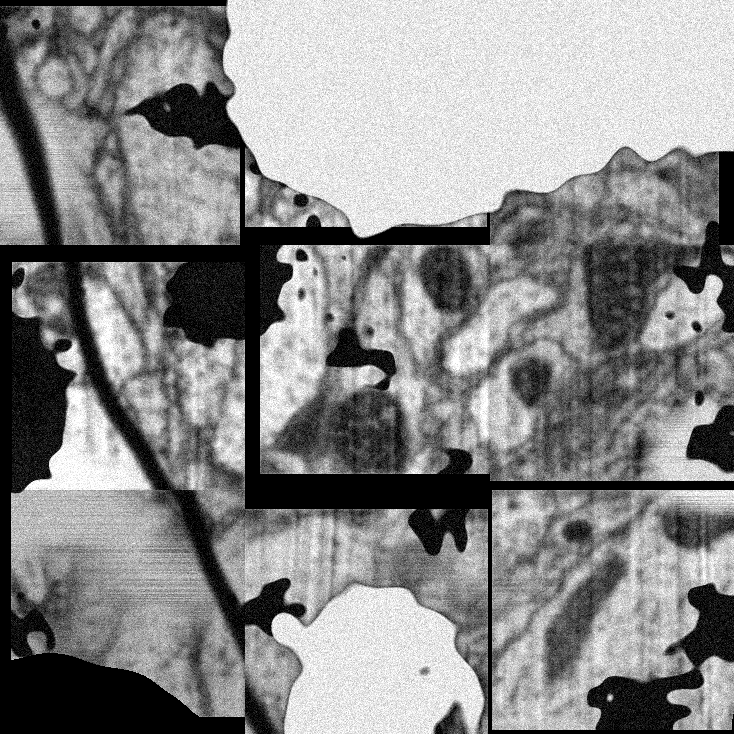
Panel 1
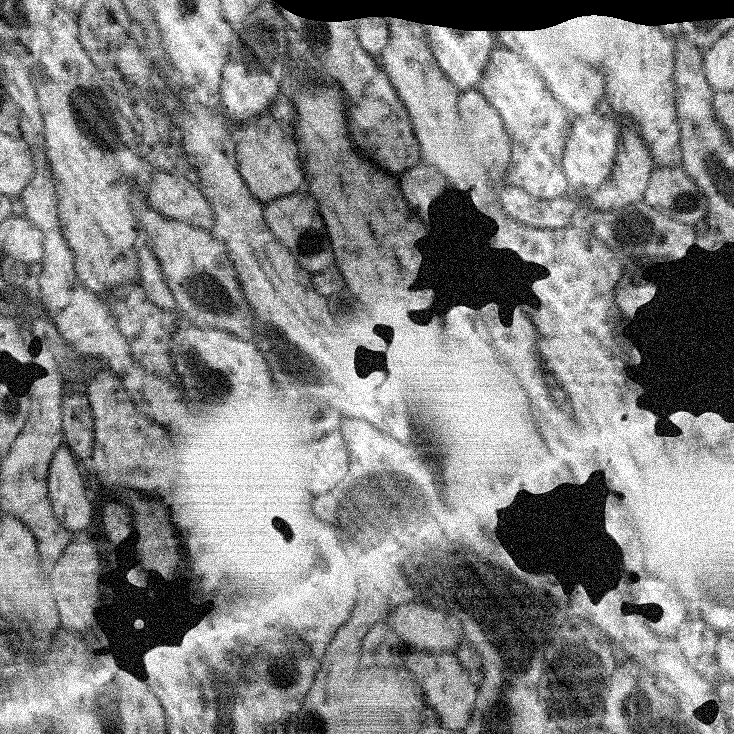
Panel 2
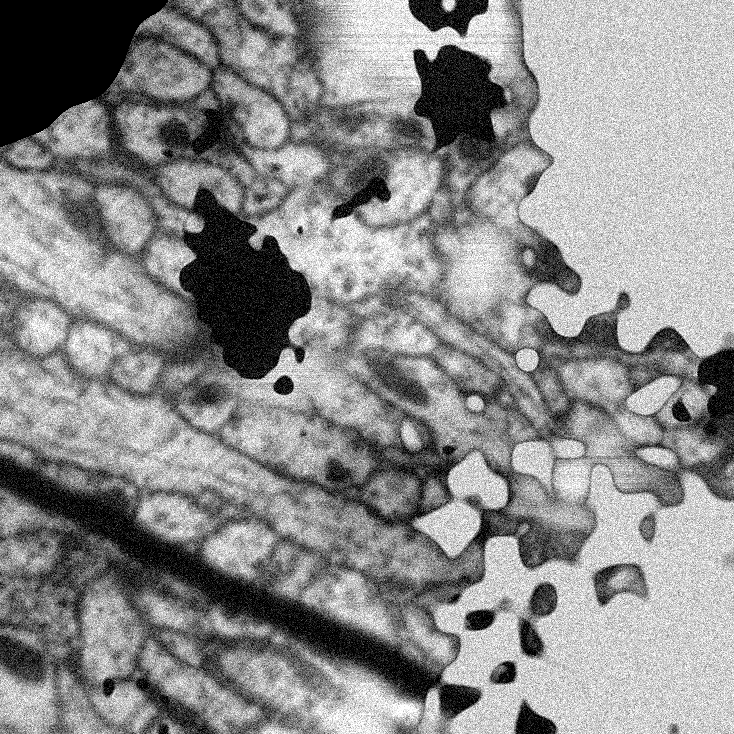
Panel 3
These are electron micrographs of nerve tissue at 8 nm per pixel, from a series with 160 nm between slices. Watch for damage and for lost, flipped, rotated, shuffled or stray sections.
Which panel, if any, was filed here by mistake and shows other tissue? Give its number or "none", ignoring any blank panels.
1

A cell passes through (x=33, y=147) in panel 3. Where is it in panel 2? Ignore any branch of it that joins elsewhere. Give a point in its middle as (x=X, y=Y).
(x=373, y=35)

